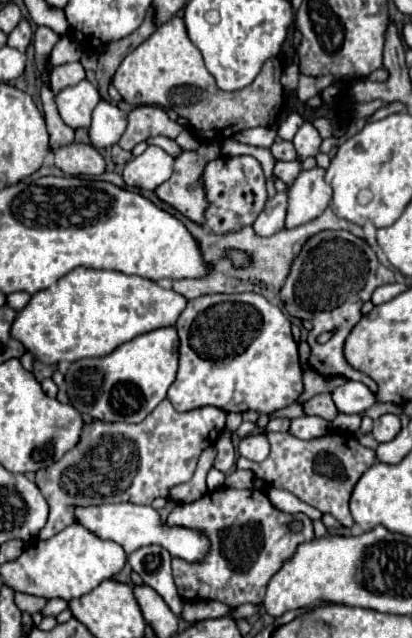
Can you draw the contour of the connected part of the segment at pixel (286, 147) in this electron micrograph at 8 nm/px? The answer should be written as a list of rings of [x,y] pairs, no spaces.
[[[275,141],[275,143],[271,145],[271,153],[273,153],[275,159],[279,159],[279,161],[293,161],[293,159],[297,157],[295,147],[293,147],[291,141]]]

